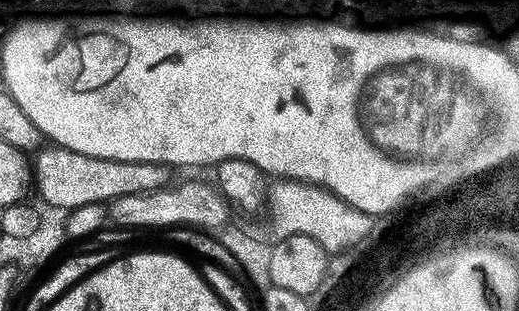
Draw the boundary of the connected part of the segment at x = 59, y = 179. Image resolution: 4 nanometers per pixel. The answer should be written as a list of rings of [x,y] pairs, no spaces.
[[[54,145],[44,146],[33,159],[33,187],[39,190],[38,198],[49,205],[64,206],[68,211],[81,205],[106,205],[117,197],[129,197],[129,193],[158,191],[168,186],[167,174],[168,168],[162,163],[109,161]]]

